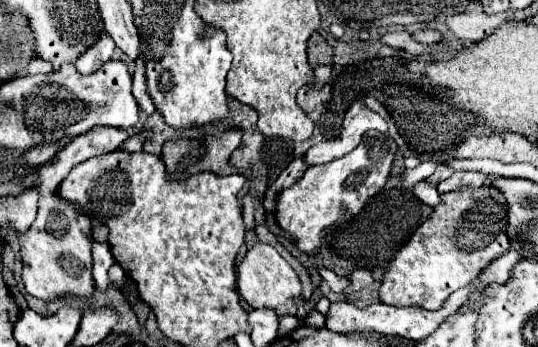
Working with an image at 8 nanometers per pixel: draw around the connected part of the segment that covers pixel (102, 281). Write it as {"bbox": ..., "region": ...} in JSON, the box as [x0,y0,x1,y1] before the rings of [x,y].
{"bbox":[91,239,115,289],"region":[[[91,239],[91,243],[95,285],[97,285],[97,289],[109,289],[113,285],[113,281],[109,279],[109,267],[115,263],[115,259],[113,259],[107,243],[101,245],[101,243],[95,243],[94,239]]]}

